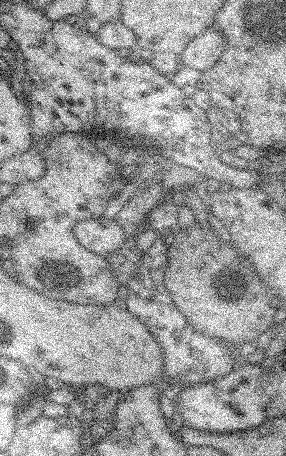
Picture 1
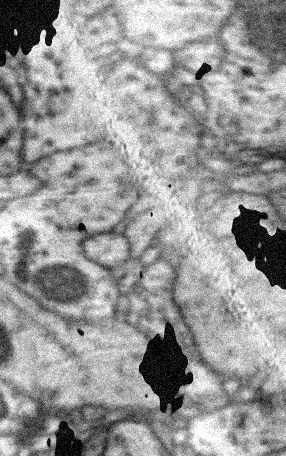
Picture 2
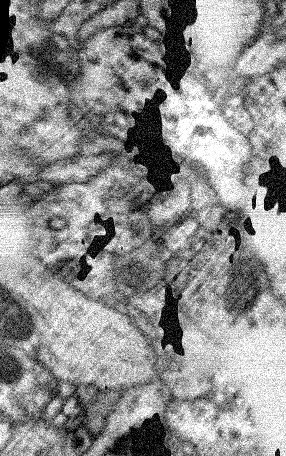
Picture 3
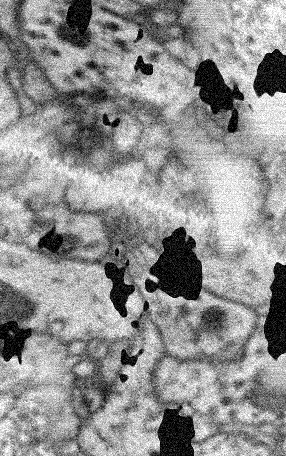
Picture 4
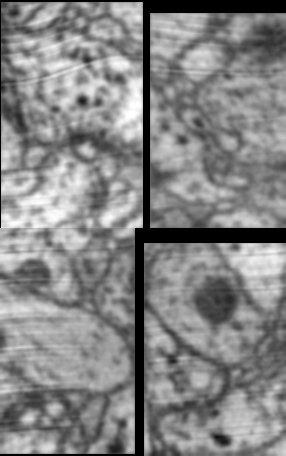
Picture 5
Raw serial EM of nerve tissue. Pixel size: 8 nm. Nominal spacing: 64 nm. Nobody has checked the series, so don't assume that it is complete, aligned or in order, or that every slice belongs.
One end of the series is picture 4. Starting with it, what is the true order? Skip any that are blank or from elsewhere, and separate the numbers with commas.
4, 3, 5, 1, 2

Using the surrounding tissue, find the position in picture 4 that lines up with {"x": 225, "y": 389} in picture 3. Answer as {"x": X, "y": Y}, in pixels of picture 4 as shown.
{"x": 227, "y": 340}

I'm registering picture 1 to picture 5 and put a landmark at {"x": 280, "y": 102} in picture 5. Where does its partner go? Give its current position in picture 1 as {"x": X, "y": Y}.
{"x": 284, "y": 80}

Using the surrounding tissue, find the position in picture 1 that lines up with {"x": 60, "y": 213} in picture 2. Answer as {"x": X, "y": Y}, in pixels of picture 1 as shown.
{"x": 55, "y": 199}

